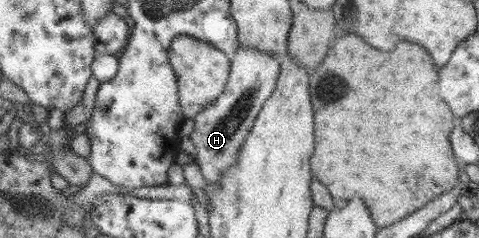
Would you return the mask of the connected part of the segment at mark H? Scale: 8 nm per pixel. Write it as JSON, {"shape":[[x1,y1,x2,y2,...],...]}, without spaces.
{"shape":[[241,46,231,55,230,74,223,90,213,103,194,117,190,138,197,151,195,163,209,184,220,184,222,173,236,164,238,151,248,136,255,118,267,98,275,91,280,72,280,59,265,52]]}

